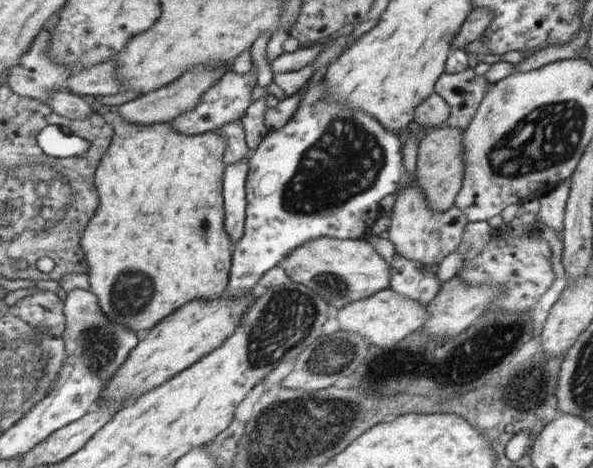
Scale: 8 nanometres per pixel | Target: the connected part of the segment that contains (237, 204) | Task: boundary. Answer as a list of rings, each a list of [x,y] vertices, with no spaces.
[[[244,155],[242,160],[238,161],[236,165],[230,165],[225,173],[224,181],[224,199],[225,199],[225,228],[229,232],[231,241],[235,244],[236,241],[243,235],[243,222],[245,219],[245,193],[244,185],[246,180],[246,172],[248,172],[248,157],[250,155]]]

